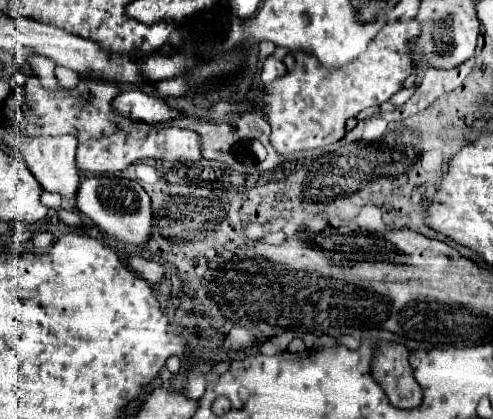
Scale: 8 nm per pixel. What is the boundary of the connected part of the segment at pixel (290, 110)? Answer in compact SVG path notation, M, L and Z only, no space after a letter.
M414 19L406 23L388 23L358 59L346 67L340 67L338 71L322 67L316 59L310 59L310 54L305 51L296 52L292 71L270 83L270 87L264 87L264 103L268 103L264 111L268 113L270 121L272 147L278 153L294 153L324 147L342 139L348 119L356 117L368 107L388 101L396 91L400 91L402 81L412 73L410 47L418 37L418 31L420 25Z

